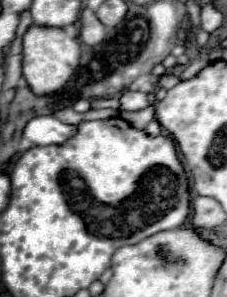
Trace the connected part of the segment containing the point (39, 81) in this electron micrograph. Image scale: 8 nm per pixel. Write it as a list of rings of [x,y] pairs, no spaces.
[[[29,26],[23,34],[23,78],[27,80],[29,88],[39,94],[53,94],[61,90],[73,76],[73,72],[79,66],[81,46],[77,38],[71,38],[65,34],[63,28],[51,28],[51,26]]]

